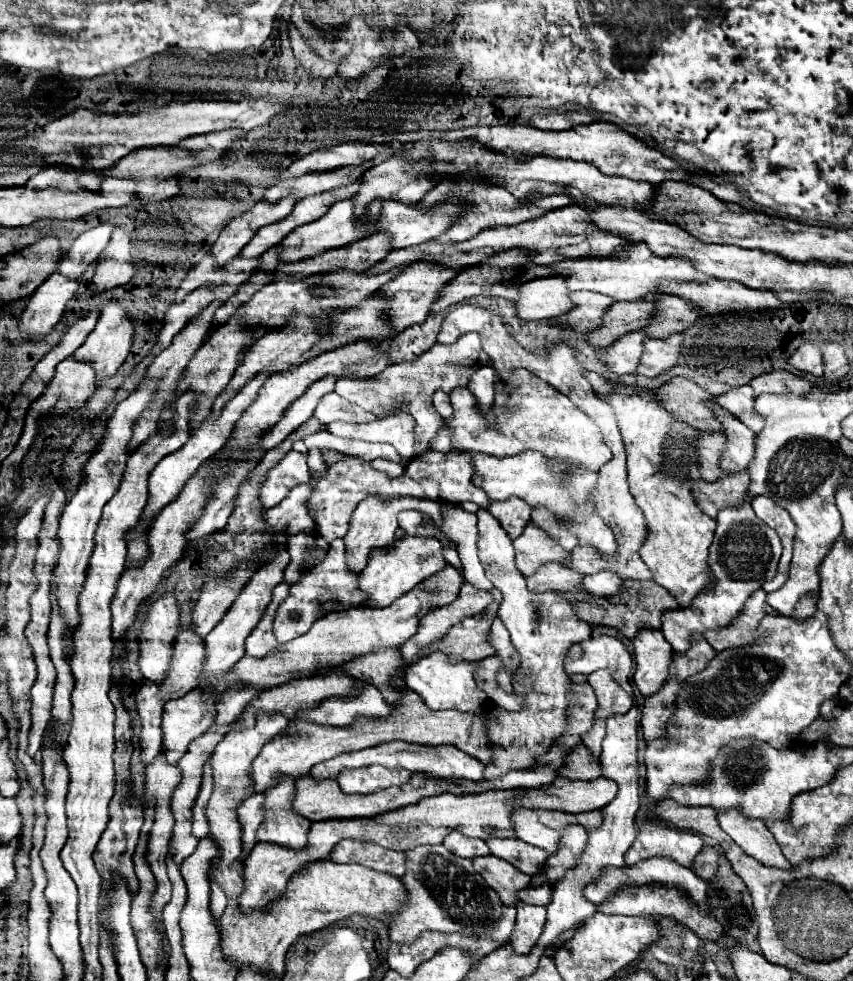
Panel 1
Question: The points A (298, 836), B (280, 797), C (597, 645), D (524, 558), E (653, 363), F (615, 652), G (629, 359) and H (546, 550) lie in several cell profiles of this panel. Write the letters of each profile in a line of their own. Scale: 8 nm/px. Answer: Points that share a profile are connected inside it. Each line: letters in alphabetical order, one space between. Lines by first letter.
A B
C F
D H
E
G

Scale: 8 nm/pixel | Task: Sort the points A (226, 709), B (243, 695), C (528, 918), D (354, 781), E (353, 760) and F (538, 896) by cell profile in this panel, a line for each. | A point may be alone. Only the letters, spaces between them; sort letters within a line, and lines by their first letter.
A B
C
D
E
F

